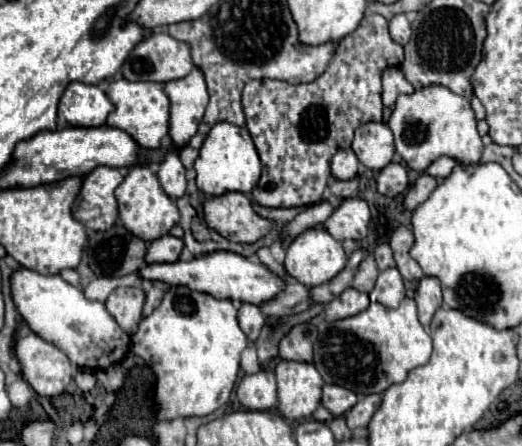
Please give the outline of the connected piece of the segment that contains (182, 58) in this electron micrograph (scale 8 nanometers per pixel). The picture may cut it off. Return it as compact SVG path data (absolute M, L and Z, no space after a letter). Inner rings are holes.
M151 33L147 39L143 39L127 57L127 61L121 67L121 73L129 81L155 81L155 83L167 83L173 79L183 79L193 69L191 51L187 43L181 43L165 33Z

